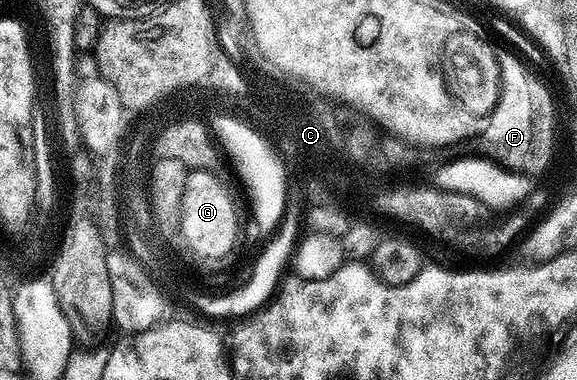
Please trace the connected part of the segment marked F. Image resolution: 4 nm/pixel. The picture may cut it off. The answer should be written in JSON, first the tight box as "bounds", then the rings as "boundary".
{"bounds":[478,49,556,176],"boundary":[[[506,49],[500,54],[497,63],[501,65],[502,70],[510,72],[510,74],[501,72],[500,98],[512,106],[493,111],[491,121],[484,126],[478,137],[481,153],[512,171],[536,176],[549,166],[553,156],[556,155],[556,149],[550,143],[554,137],[548,125],[550,119],[548,98],[544,92],[538,90],[538,84],[529,75],[527,63],[520,61],[513,51]]]}

